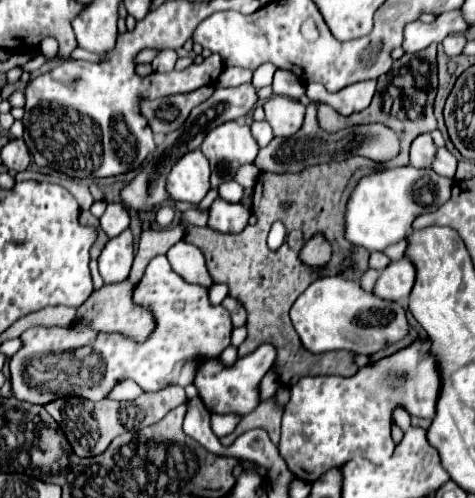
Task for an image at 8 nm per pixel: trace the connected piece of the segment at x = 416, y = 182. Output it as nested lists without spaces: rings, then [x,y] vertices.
[[[410,165],[364,175],[346,203],[344,237],[368,251],[384,251],[388,245],[402,241],[410,233],[412,221],[420,213],[434,211],[440,203],[446,203],[452,183],[452,179],[444,179],[432,169],[414,169]]]

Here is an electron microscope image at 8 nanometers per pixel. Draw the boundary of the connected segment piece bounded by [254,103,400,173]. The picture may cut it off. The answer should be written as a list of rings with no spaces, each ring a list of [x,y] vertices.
[[[308,103],[306,105],[306,113],[304,113],[304,123],[300,127],[300,131],[296,131],[292,137],[280,139],[274,137],[266,147],[260,149],[258,157],[256,157],[256,167],[262,171],[276,171],[276,173],[284,173],[284,171],[302,171],[306,165],[318,165],[318,163],[328,163],[334,159],[334,153],[342,153],[342,159],[352,157],[352,155],[364,155],[370,157],[372,161],[378,163],[386,163],[390,159],[394,159],[400,151],[400,143],[396,133],[386,127],[384,123],[368,123],[368,125],[354,125],[354,127],[346,127],[338,133],[326,133],[324,129],[318,127],[316,121],[316,105]]]

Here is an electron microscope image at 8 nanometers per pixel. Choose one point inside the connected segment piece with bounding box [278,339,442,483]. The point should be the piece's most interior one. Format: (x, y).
(329, 420)

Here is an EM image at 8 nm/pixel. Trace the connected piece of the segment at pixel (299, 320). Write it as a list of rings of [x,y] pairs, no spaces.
[[[340,275],[318,277],[312,281],[292,305],[290,319],[304,347],[308,347],[312,353],[346,349],[352,353],[372,355],[382,347],[400,341],[408,333],[406,311],[400,303],[366,293],[358,281],[350,281]]]

